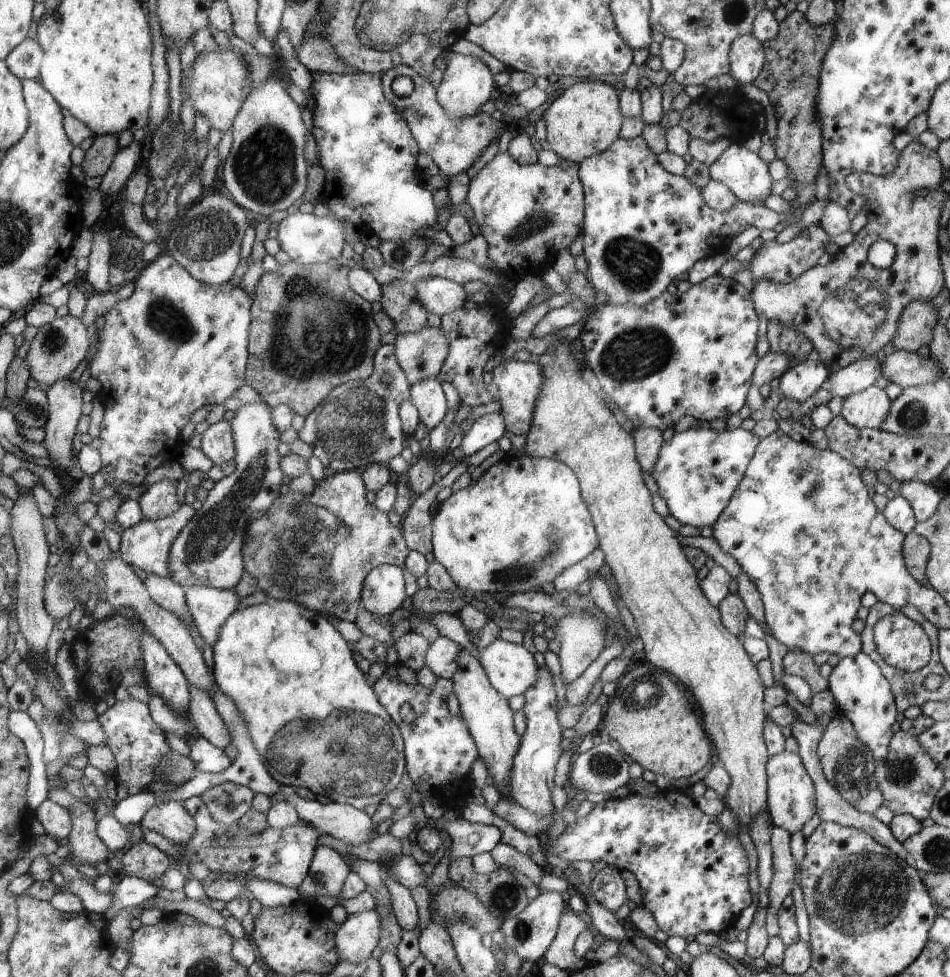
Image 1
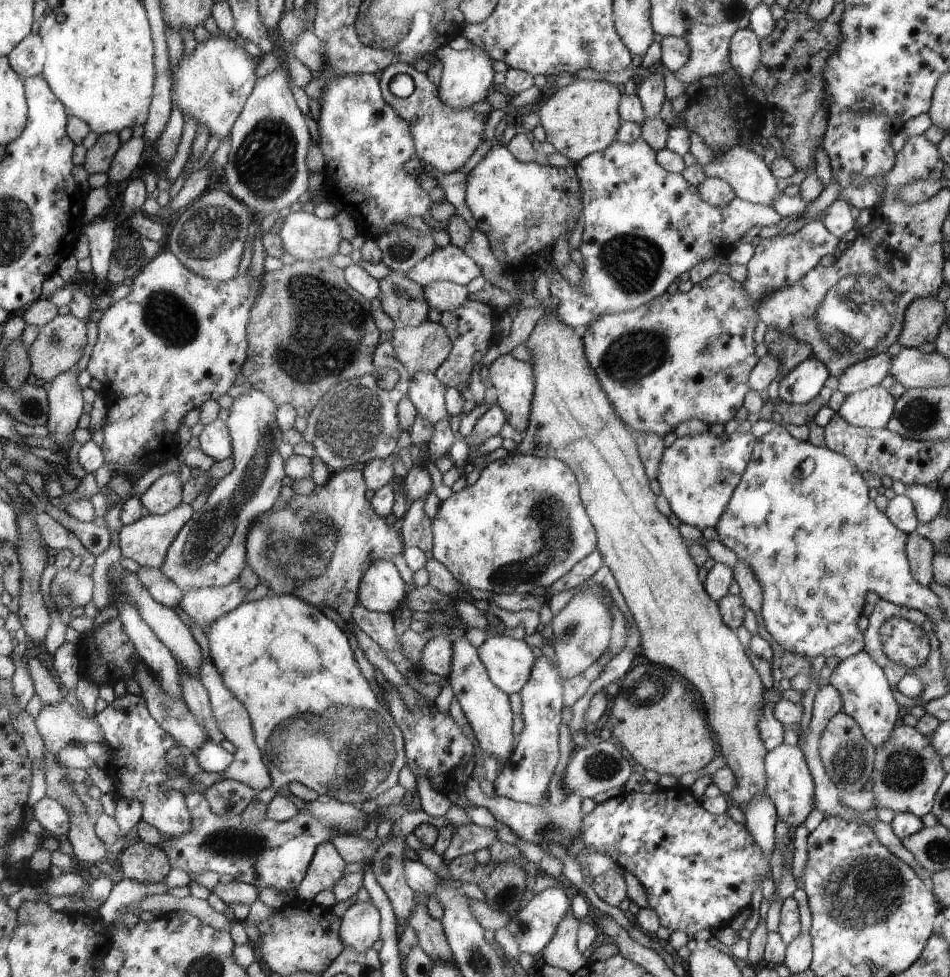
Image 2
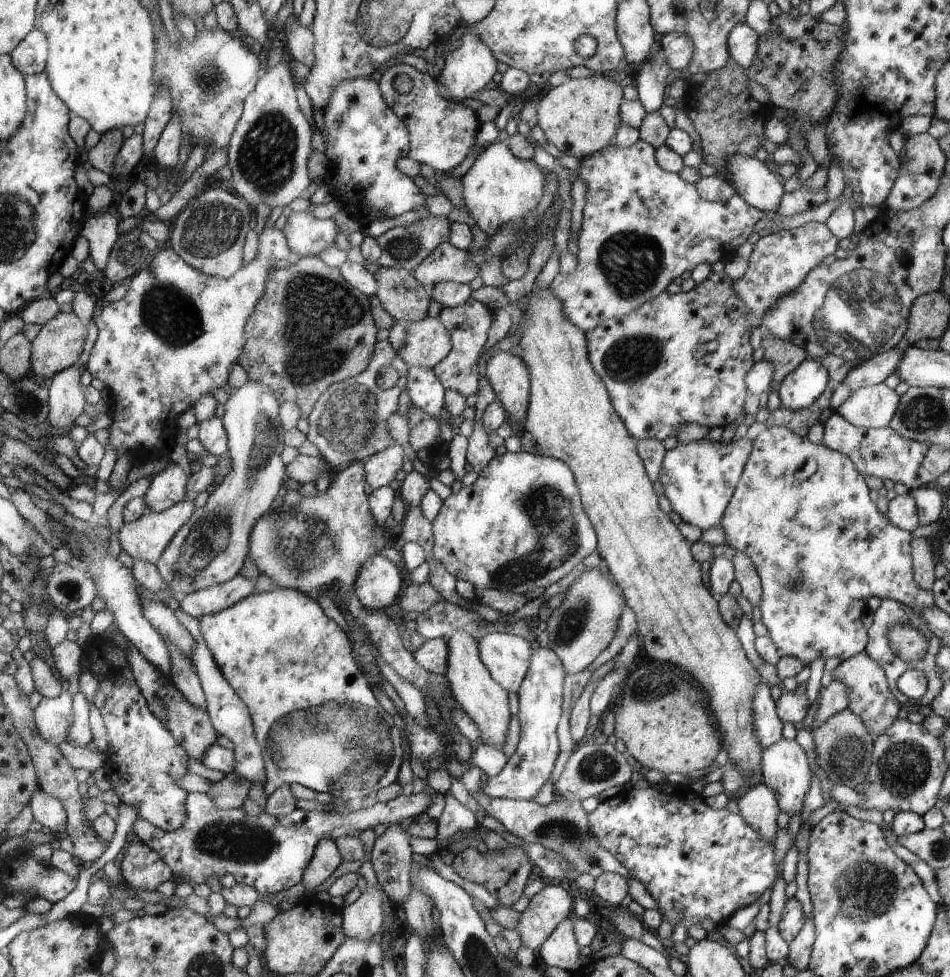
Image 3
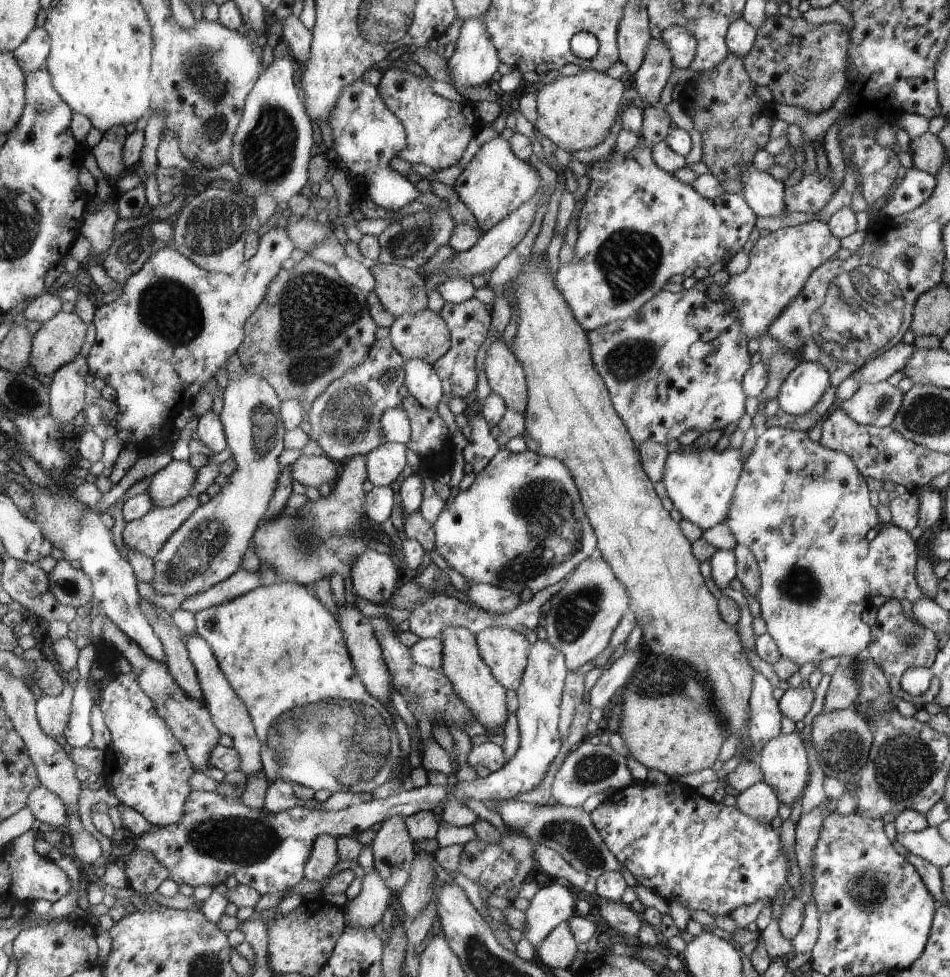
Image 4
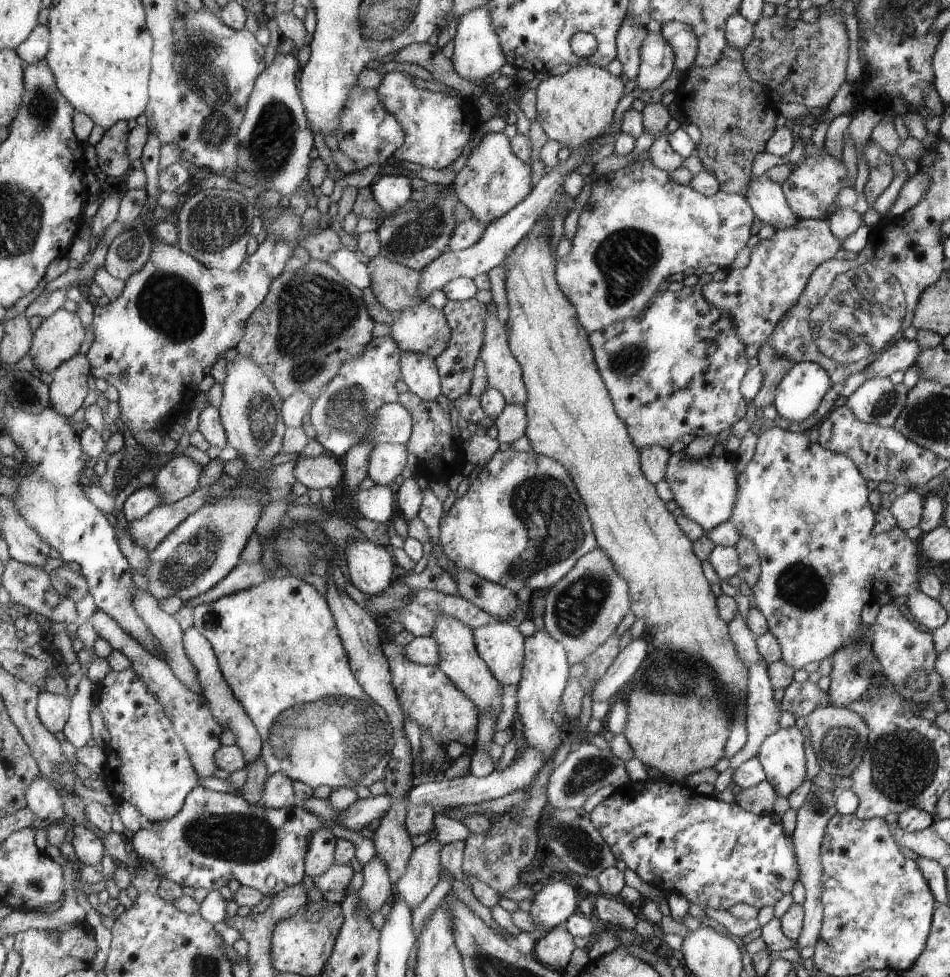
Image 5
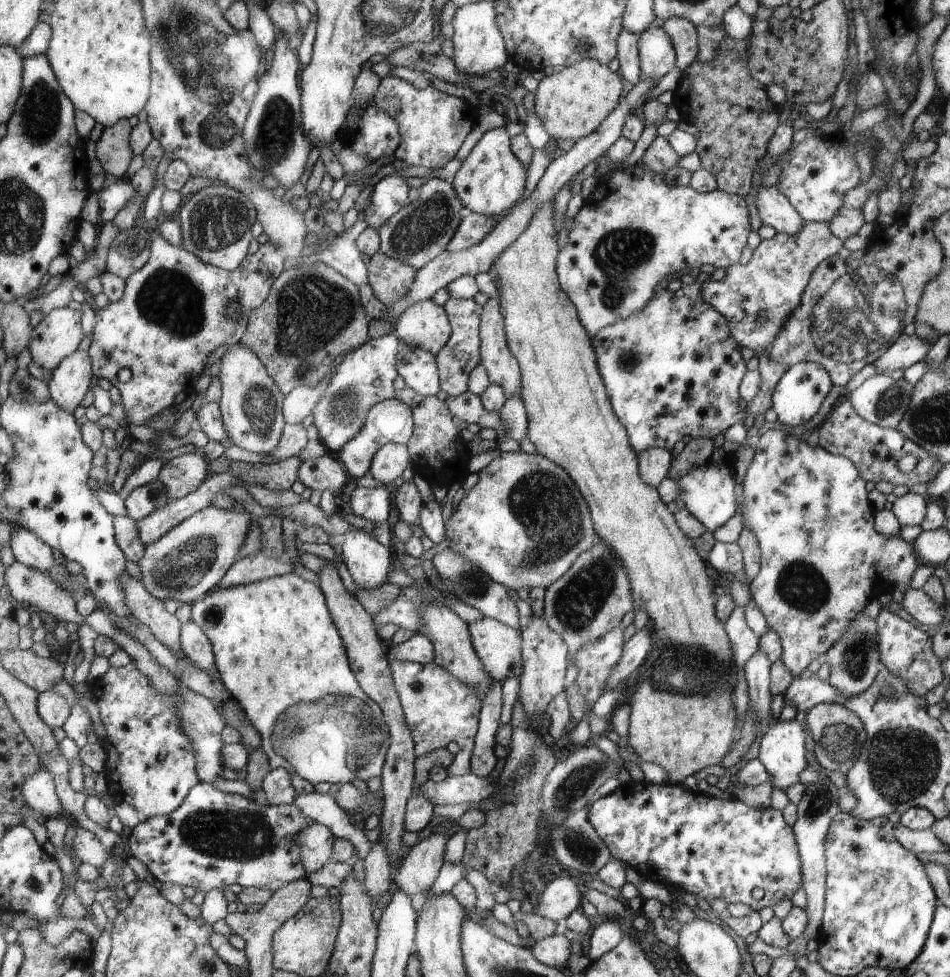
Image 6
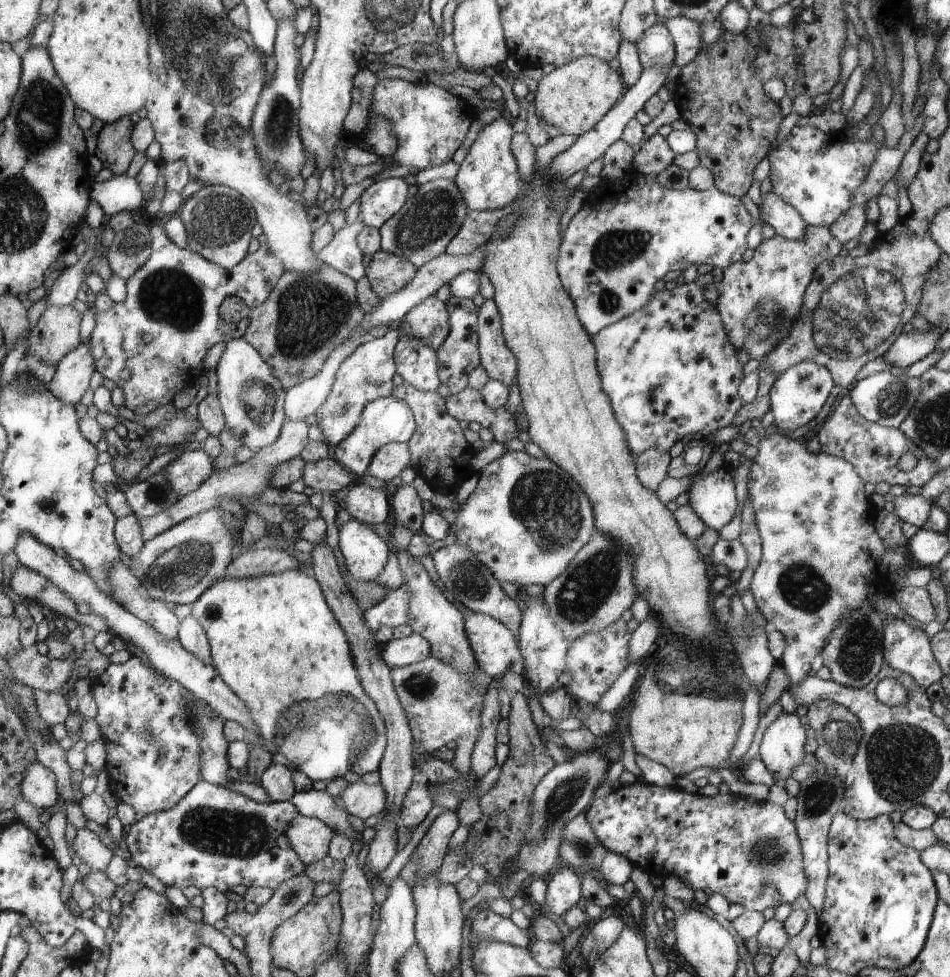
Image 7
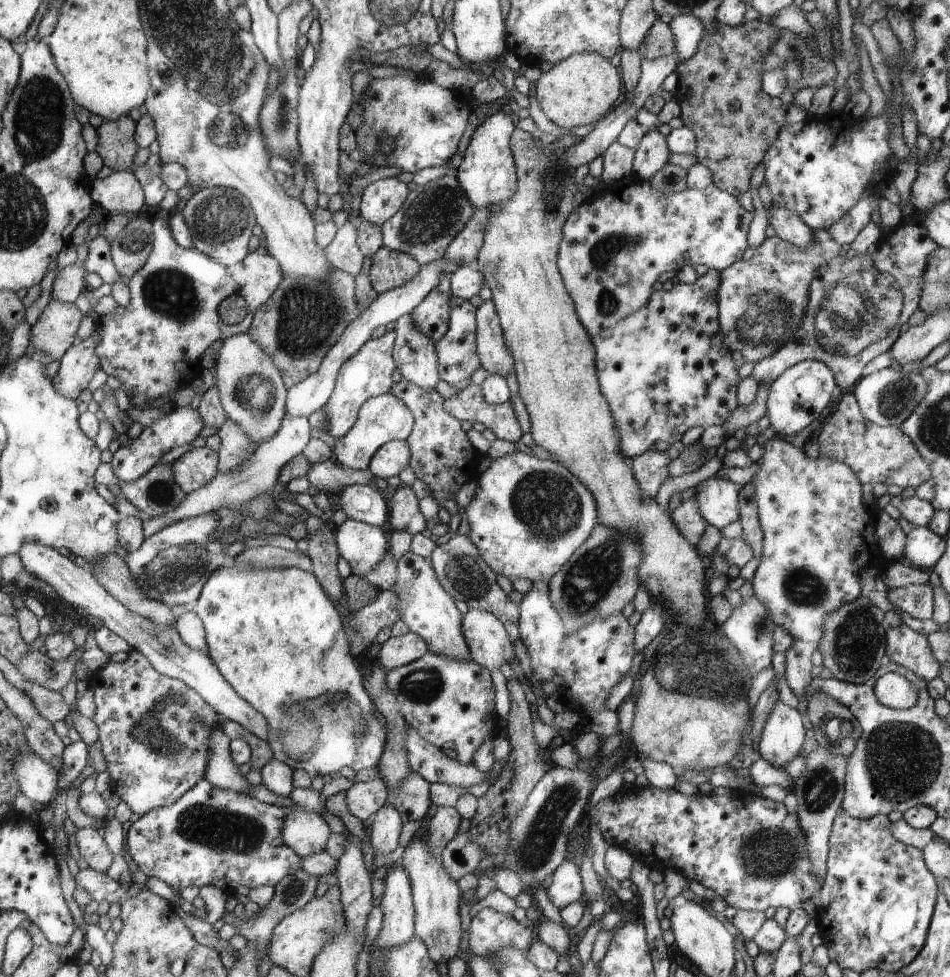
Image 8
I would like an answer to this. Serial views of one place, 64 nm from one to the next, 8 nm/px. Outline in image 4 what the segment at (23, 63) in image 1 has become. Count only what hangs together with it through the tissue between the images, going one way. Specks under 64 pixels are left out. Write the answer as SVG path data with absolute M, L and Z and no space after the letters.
M38 28L22 42L18 49L14 50L18 63L28 74L31 71L41 70L48 59L51 50L51 41L44 28Z

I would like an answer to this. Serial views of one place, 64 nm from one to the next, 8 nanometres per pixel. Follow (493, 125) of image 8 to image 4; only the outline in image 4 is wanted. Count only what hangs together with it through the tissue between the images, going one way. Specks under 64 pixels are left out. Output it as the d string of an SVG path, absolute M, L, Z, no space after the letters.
M500 136L482 144L453 186L460 201L470 209L484 233L533 198L540 189L541 178L532 161L517 158L516 153L510 150L511 145Z

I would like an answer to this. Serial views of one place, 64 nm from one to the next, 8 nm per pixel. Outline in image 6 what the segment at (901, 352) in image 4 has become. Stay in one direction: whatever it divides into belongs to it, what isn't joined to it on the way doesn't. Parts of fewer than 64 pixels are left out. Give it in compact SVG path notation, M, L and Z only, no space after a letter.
M902 333L873 364L878 373L890 374L897 369L907 370L910 369L910 366L924 361L931 346L915 334L906 336L906 334Z

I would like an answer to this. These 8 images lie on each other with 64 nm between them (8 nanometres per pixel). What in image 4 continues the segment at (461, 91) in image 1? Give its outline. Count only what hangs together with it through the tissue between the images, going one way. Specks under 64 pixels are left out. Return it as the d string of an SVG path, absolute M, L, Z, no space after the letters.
M484 16L468 18L466 21L462 21L461 25L460 37L454 42L455 52L447 61L451 78L455 81L453 86L456 90L460 87L463 89L478 87L480 84L488 82L494 76L494 72L498 70L501 60L497 47L494 46L493 39L487 30Z

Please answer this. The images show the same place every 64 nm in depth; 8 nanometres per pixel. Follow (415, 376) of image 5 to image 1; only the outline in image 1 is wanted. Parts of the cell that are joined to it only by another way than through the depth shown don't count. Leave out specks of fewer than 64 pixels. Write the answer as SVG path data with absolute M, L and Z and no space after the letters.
M427 377L411 383L412 392L409 400L418 410L419 420L432 431L446 416L448 404L442 392L442 384L437 379Z

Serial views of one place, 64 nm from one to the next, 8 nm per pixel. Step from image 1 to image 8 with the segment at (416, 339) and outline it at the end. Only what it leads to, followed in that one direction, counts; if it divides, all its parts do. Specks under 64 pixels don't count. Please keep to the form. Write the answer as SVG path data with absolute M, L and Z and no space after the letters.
M433 289L424 301L410 313L417 328L436 344L448 332L449 315L452 313L452 296Z

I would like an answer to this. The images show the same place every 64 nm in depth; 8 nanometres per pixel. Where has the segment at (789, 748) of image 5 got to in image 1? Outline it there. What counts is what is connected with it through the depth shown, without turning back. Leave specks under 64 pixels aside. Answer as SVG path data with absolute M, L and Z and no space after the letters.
M784 750L772 755L768 766L768 806L771 820L776 827L784 828L790 835L800 831L800 828L814 816L814 788L812 778L806 771L804 760L796 752Z

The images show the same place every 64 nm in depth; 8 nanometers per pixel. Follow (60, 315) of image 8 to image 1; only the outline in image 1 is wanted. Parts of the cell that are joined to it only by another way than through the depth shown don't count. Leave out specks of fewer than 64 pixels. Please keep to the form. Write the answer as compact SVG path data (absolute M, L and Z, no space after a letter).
M67 315L52 320L39 328L26 354L25 362L31 378L41 384L54 385L54 382L70 376L70 372L86 358L88 346L90 346L90 338L80 318Z

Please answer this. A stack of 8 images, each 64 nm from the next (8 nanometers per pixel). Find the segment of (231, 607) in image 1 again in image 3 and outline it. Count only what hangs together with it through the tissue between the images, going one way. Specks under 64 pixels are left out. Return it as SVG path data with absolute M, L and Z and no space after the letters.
M238 574L222 585L188 594L180 608L198 620L205 615L221 612L255 592L256 582Z

